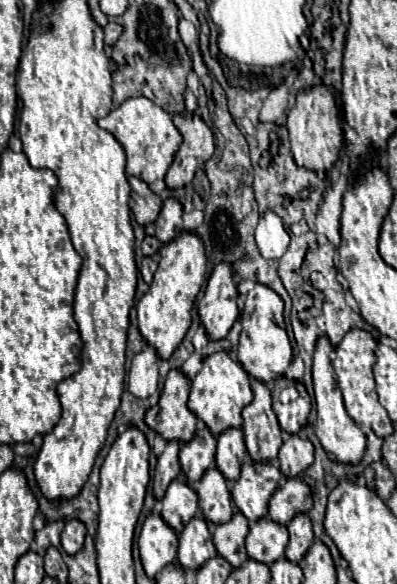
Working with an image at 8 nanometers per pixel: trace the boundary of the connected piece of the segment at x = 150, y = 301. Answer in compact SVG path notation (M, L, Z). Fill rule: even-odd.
M182 232L174 242L160 248L162 260L154 274L154 282L150 290L138 302L138 328L140 336L146 344L154 344L154 350L162 360L168 360L172 352L180 346L192 324L192 308L194 300L204 284L206 276L206 256L204 244L196 234Z

